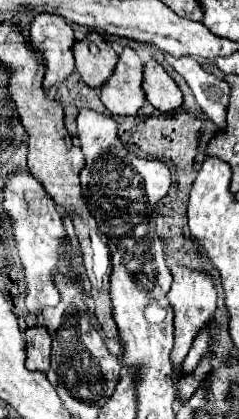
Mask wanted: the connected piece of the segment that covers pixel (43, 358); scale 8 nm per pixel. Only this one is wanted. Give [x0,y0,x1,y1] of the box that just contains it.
[27,327,51,371]

